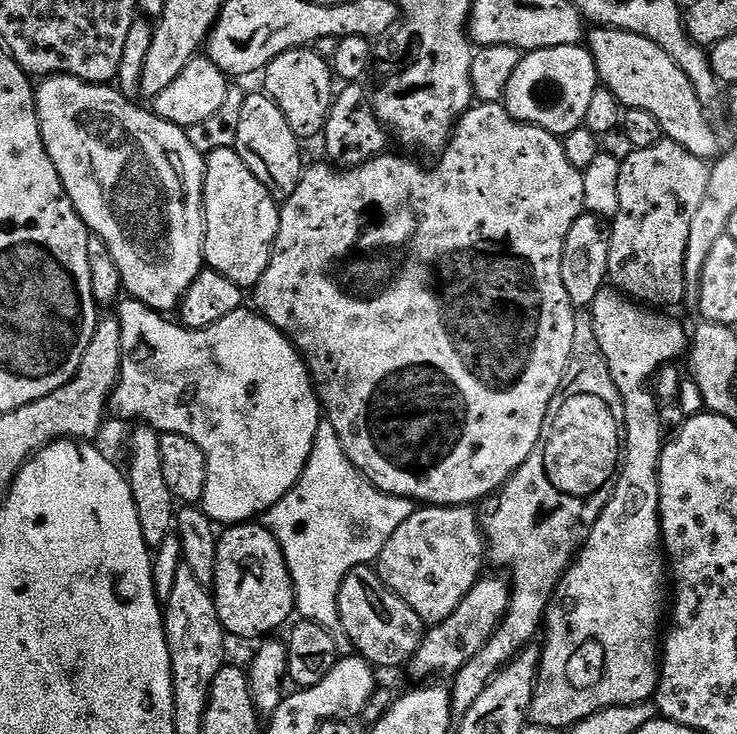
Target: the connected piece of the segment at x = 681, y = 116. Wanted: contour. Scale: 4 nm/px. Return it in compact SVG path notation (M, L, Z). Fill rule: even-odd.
M596 26L587 33L586 47L596 60L596 74L599 83L609 88L619 98L625 109L637 108L654 114L654 118L658 118L667 139L673 140L675 144L681 144L686 150L692 149L692 120L709 120L710 116L704 109L699 94L696 93L699 92L697 85L692 84L690 78L686 78L686 74L682 74L674 58L670 58L670 54L666 54L662 46L654 46L650 38L642 38L633 32Z

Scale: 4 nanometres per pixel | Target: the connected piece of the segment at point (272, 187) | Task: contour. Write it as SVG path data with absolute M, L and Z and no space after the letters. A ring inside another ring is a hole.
M260 90L246 96L234 147L242 162L250 166L250 174L254 174L254 178L258 178L258 182L262 182L266 190L270 190L277 202L288 200L304 175L306 161L300 157L300 144L301 137L294 134L290 122L272 101L271 96Z

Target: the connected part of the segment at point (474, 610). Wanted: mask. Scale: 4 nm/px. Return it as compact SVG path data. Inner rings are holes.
M488 576L476 581L476 584L458 602L458 610L450 614L441 624L433 624L425 631L422 642L418 650L406 665L406 671L413 676L413 681L428 682L433 678L444 678L449 674L462 671L467 664L490 642L490 638L496 633L496 627L504 620L504 615L508 609L508 603L512 597L510 584L507 579L500 576Z

